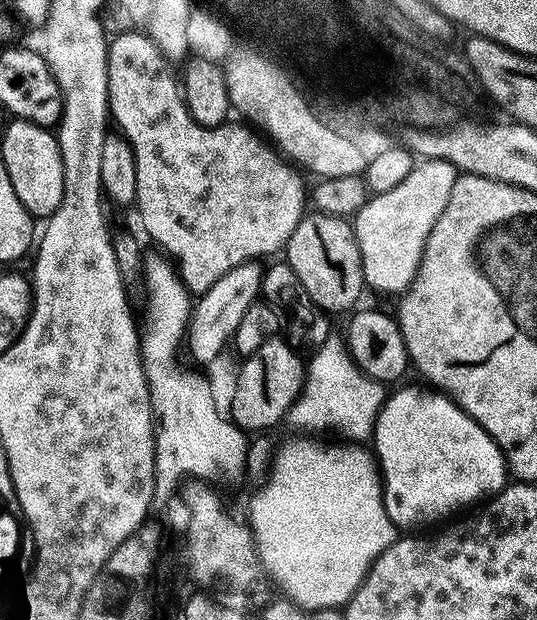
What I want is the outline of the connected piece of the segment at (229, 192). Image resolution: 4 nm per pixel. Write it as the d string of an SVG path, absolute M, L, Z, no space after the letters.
M128 32L111 41L108 54L108 73L110 74L110 116L113 123L118 124L119 133L128 141L135 155L135 166L138 168L138 194L137 209L140 208L142 224L147 234L162 248L178 267L178 274L185 288L191 295L201 296L212 289L215 282L224 278L231 270L240 265L264 260L266 256L278 255L285 249L288 241L304 219L308 210L308 188L301 178L299 171L286 161L259 133L256 133L247 125L227 122L216 128L205 128L197 123L185 101L185 95L181 90L178 80L175 80L169 61L165 59L161 51L145 33Z

